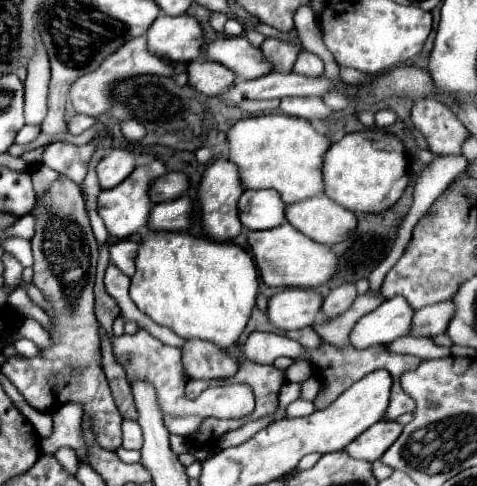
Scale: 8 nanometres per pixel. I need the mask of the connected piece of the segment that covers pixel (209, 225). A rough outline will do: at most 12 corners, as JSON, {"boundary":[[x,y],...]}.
{"boundary":[[218,157],[198,189],[202,227],[210,239],[242,231],[244,193],[236,163]]}

